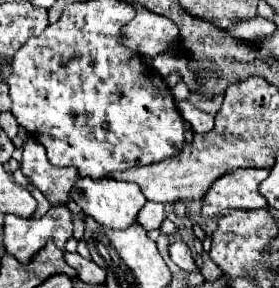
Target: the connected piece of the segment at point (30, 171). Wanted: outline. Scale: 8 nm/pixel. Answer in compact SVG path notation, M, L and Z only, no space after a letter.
M29 138L23 144L21 172L49 198L51 204L67 202L71 184L75 184L77 180L77 168L53 166L45 156L43 144L35 138Z

